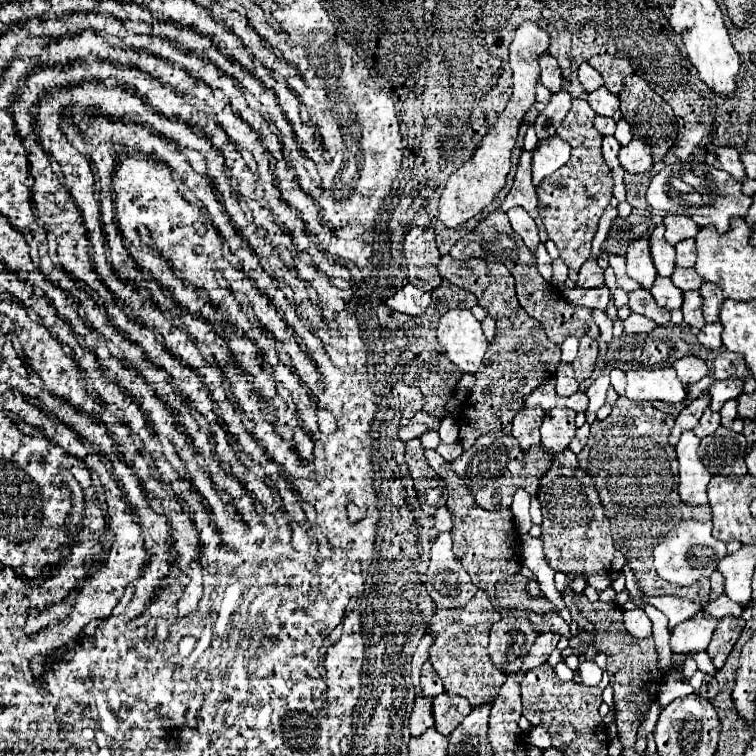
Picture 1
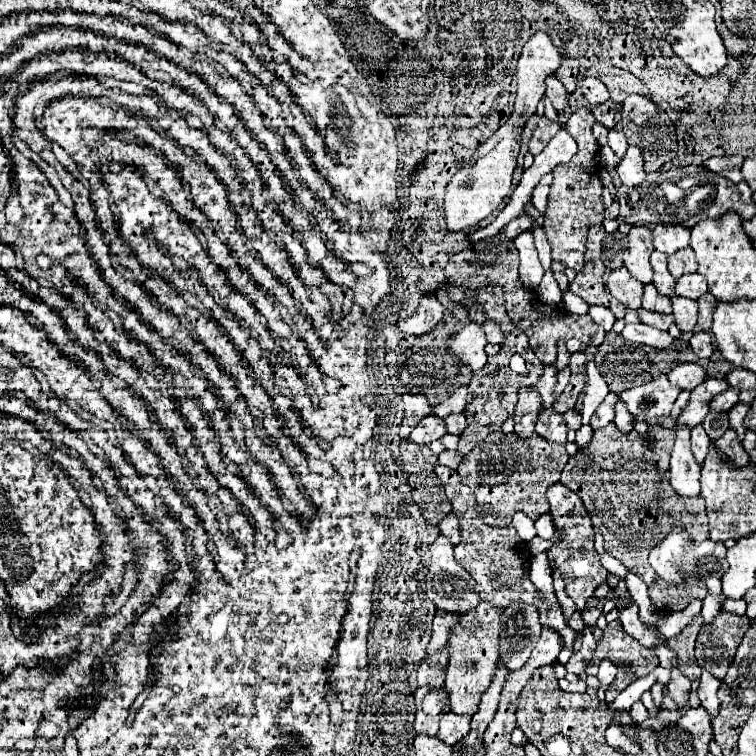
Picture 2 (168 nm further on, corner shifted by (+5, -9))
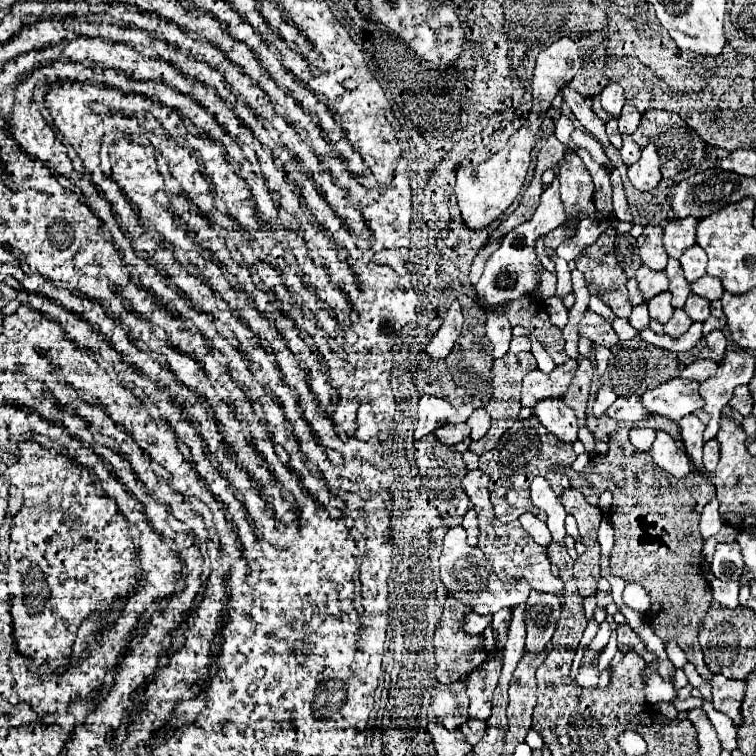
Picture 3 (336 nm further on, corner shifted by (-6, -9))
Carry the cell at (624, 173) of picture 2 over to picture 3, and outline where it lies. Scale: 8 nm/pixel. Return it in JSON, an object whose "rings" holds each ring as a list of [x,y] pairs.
{"rings":[[[647,145],[641,159],[629,167],[629,181],[639,191],[651,191],[661,181],[661,161],[655,145]]]}

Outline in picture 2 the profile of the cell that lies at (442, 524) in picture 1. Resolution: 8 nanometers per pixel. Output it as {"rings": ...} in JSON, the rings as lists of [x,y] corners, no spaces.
{"rings":[[[454,513],[446,515],[446,517],[440,521],[438,527],[440,527],[440,533],[446,535],[446,537],[452,541],[452,545],[458,545],[458,543],[460,543],[460,523],[458,523],[458,517],[456,517]]]}

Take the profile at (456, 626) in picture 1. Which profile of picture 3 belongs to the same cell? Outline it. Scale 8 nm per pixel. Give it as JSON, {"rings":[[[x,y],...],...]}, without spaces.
{"rings":[[[497,647],[483,649],[483,651],[485,651],[485,661],[481,663],[481,667],[475,667],[465,677],[467,697],[471,701],[469,717],[473,719],[487,719],[491,715],[491,699],[503,667],[503,661],[501,661],[503,653]]]}

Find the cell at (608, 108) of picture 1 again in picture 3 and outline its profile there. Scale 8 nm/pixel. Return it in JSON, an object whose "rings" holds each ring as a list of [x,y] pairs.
{"rings":[[[625,105],[617,121],[619,121],[619,133],[629,133],[629,135],[631,135],[631,133],[633,133],[633,131],[639,127],[641,113],[639,113],[635,107]]]}

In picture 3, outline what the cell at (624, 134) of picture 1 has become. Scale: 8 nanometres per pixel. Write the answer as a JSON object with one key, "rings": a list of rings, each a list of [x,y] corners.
{"rings":[[[623,135],[623,145],[621,145],[619,153],[621,153],[621,159],[625,161],[625,165],[629,167],[629,165],[633,165],[633,163],[639,161],[641,147],[631,139],[631,135]]]}

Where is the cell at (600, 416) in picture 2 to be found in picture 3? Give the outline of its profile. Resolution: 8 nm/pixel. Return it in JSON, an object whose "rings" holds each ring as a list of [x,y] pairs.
{"rings":[[[631,395],[631,397],[619,397],[607,409],[607,415],[619,423],[635,423],[635,421],[641,421],[643,417],[647,417],[649,413],[643,409],[639,395]]]}

